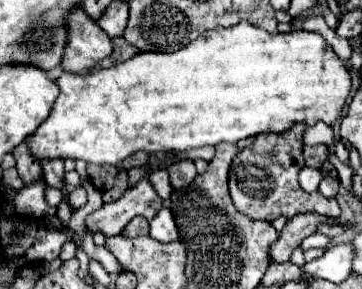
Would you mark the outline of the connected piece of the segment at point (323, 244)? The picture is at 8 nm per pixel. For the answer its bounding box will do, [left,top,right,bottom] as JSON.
[302,235,330,251]

